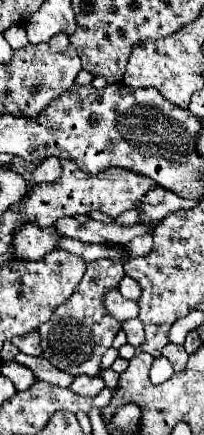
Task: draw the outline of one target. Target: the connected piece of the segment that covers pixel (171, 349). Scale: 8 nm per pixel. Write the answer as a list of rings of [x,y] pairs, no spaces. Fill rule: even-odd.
[[[165,345],[163,347],[163,351],[161,351],[161,355],[165,355],[169,361],[171,361],[171,365],[173,365],[173,369],[175,369],[175,373],[183,373],[183,369],[185,369],[185,363],[187,363],[187,351],[181,347],[181,345]]]

